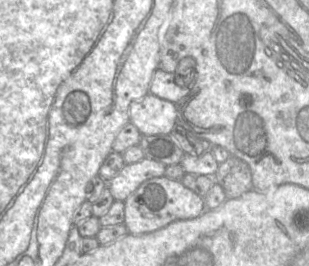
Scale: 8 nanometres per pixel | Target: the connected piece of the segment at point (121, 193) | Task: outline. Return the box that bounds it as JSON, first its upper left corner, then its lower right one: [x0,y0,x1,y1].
[107,158,165,201]

